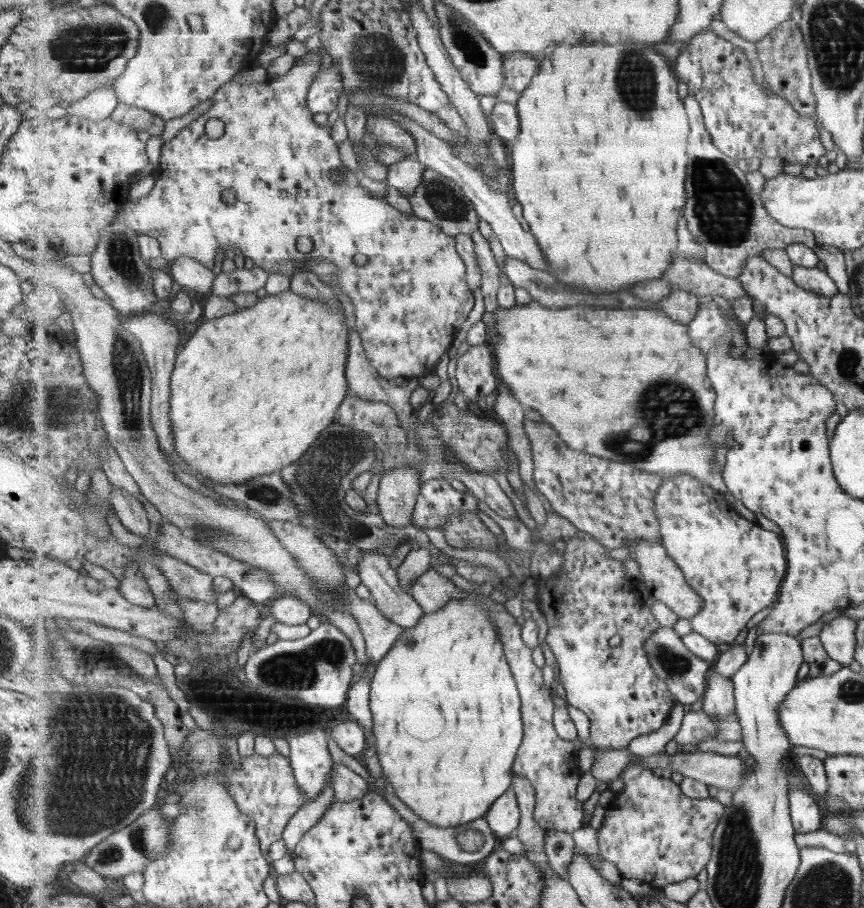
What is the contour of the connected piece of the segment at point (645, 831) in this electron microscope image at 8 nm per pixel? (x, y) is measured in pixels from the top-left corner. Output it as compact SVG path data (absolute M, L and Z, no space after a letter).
M631 765L630 767L627 767L621 773L620 779L623 782L623 789L620 793L616 793L616 799L612 802L611 806L609 806L610 809L606 812L606 814L608 814L606 819L598 829L600 854L603 858L617 867L622 878L637 878L659 890L663 890L663 887L668 884L677 884L688 878L695 878L695 876L699 876L701 870L706 870L707 865L709 865L711 857L714 854L715 831L718 829L721 818L726 814L725 804L719 802L713 796L703 799L691 798L682 791L680 784L676 784L671 779L655 776L655 774L653 774L653 769L645 765Z

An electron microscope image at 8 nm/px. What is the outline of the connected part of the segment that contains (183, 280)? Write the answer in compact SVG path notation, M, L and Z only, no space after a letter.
M179 257L171 264L171 275L184 290L196 291L205 296L213 294L212 288L217 275L196 258Z

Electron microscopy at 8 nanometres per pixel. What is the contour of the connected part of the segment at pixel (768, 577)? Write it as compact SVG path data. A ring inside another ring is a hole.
M691 475L665 479L655 495L654 511L659 519L662 545L666 546L666 551L678 566L682 567L688 583L706 604L695 618L691 618L692 631L705 636L715 645L732 644L739 634L747 630L747 624L757 612L775 604L779 598L788 569L783 536L763 530L751 520L745 520L724 493L705 486Z

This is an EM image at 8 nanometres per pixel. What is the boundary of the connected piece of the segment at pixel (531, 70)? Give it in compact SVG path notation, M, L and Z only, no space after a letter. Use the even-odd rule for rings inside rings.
M513 53L503 59L506 73L505 88L517 93L527 90L533 76L538 73L541 60L535 60L531 53Z

